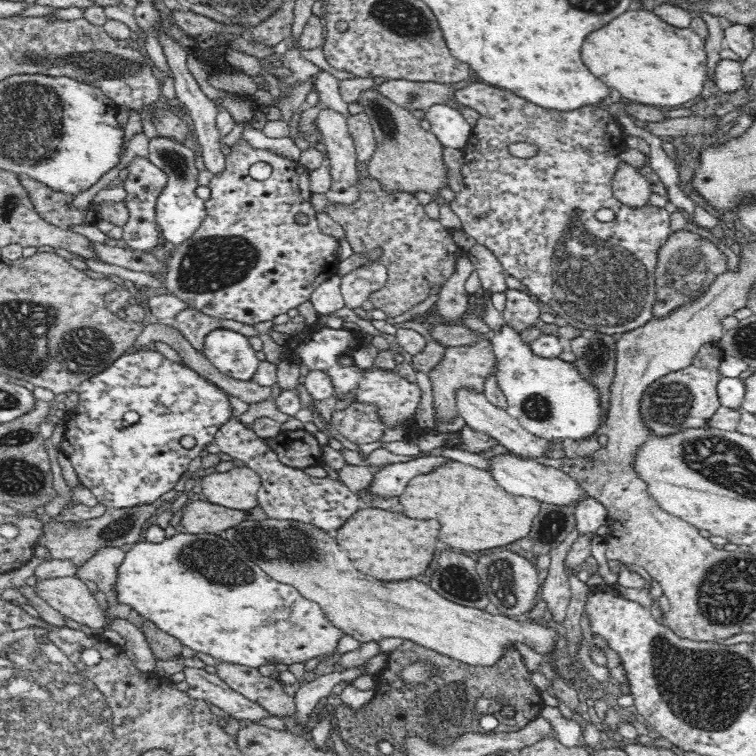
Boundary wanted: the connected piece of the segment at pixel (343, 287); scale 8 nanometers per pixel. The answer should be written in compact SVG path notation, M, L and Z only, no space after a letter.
M383 261L370 266L361 266L340 277L340 290L346 308L361 307L364 301L387 281L387 272Z

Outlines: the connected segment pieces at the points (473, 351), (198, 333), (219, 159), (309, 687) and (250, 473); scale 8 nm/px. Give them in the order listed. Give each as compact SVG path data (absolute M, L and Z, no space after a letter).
M481 333L480 338L474 340L472 344L445 347L438 362L427 372L428 379L431 382L435 429L440 422L450 423L459 416L456 395L460 389L470 389L470 391L476 391L476 393L484 392L486 379L492 375L495 360L490 337Z
M188 308L182 311L180 315L170 321L171 325L182 333L182 337L196 349L200 355L204 350L204 341L206 335L212 330L224 328L236 331L246 337L257 336L257 331L254 327L236 322L236 320L224 320L216 318L203 312L196 311L194 308Z
M168 36L160 37L159 42L164 49L164 55L166 55L168 65L173 72L176 100L186 106L187 110L189 110L192 121L194 121L193 133L202 147L205 166L214 175L221 173L226 166L226 157L224 157L224 154L222 153L222 144L220 143L221 136L218 128L216 127L216 118L218 114L216 112L216 107L214 107L212 100L204 95L204 92L202 92L200 87L198 87L196 80L192 77L192 75L190 75L190 72L188 72L186 68L186 59L188 54L183 50L182 46L180 46L174 39L168 38Z
M362 665L345 669L342 672L327 670L319 675L311 675L305 682L301 683L294 696L295 711L298 712L296 722L300 726L308 726L314 706L320 704L320 700L323 700L325 696L332 695L333 686L344 680L353 681L361 674L365 674Z
M232 467L228 472L214 472L198 480L201 482L201 491L206 496L206 501L214 505L224 506L230 509L244 510L246 512L259 505L258 492L261 490L261 477L250 467Z

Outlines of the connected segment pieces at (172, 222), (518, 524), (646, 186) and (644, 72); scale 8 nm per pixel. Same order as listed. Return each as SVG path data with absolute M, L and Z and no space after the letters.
M162 136L148 139L146 158L168 176L166 186L162 188L160 196L156 198L155 219L165 239L174 245L182 244L186 238L190 238L207 216L205 201L195 193L200 186L197 179L200 171L196 167L196 157L197 155L189 143L181 143L171 137Z
M451 459L430 473L412 478L398 498L405 516L422 520L435 518L440 522L438 538L452 550L464 552L506 546L525 538L541 504L532 497L505 492L490 472Z
M620 158L614 174L612 174L613 195L626 206L638 208L649 201L650 182L644 175L638 173L638 168L630 166Z
M628 10L614 18L610 24L594 30L590 38L582 44L582 60L588 70L602 78L610 88L618 90L624 98L648 106L682 107L699 99L699 94L708 82L706 73L707 56L704 51L705 39L691 29L680 30L662 22L656 14L646 10Z

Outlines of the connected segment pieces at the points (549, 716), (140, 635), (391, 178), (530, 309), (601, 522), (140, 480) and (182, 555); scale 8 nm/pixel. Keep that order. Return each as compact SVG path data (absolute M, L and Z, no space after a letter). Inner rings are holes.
M544 705L537 716L546 719L552 725L554 736L562 745L574 747L583 744L582 736L585 728L576 717L573 719L564 717L558 707L550 705Z
M112 620L111 629L122 635L122 639L124 639L122 648L135 664L135 667L140 672L152 672L156 658L154 658L152 649L150 649L150 645L148 645L148 641L141 629L127 620Z
M376 87L363 90L356 103L361 104L362 112L368 116L376 139L374 152L362 166L363 172L379 180L386 192L422 190L438 199L438 190L446 189L446 169L442 163L442 143L436 135L426 132L410 111L388 100Z
M506 288L506 307L502 313L502 317L514 330L521 332L526 330L528 326L534 324L540 327L543 323L540 321L540 308L538 300L529 292L520 291L518 289Z
M587 494L575 508L576 528L580 535L605 531L608 525L607 509L596 498Z
M140 349L136 352L126 352L120 358L114 360L106 370L102 370L100 374L94 374L92 378L81 382L75 389L75 392L78 392L79 402L74 411L65 415L61 423L64 431L61 445L58 449L69 458L81 485L85 486L86 489L98 499L100 504L104 505L106 508L112 509L134 508L134 506L138 507L144 506L144 504L153 504L156 500L160 499L163 494L174 490L175 485L179 482L183 474L188 471L189 463L193 458L196 458L198 453L202 450L202 446L213 442L216 430L232 416L232 407L230 406L228 398L226 398L226 391L224 389L217 387L212 382L208 383L202 375L199 375L190 367L171 362L157 350L144 351ZM130 410L134 410L134 412L139 414L139 420L134 424L126 424L123 417L124 414L130 412ZM182 436L192 436L192 438L195 438L196 447L192 449L183 448L180 445L180 438L182 438Z
M176 533L159 544L135 543L116 570L112 591L117 596L117 604L130 607L144 622L156 625L199 654L233 665L258 669L272 660L278 660L279 664L306 662L332 654L343 635L326 619L316 602L303 598L294 587L268 578L250 556L216 534Z

